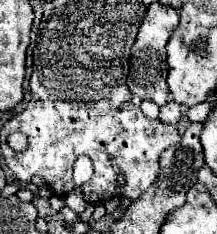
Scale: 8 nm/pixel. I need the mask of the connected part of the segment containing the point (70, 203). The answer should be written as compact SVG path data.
M79 189L73 191L73 193L69 193L69 195L65 197L65 205L67 205L69 209L73 209L77 215L81 215L81 213L85 211L85 207L87 207L87 203L85 203L85 199L83 199L83 195L81 195Z

